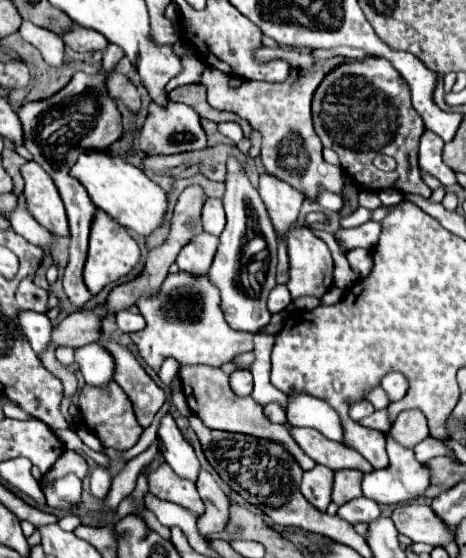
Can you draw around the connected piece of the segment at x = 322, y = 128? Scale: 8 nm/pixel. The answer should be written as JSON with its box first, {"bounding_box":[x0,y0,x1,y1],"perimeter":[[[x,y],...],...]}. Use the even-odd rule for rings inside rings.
{"bounding_box":[313,56,431,196],"perimeter":[[[377,56],[367,58],[343,58],[319,84],[313,96],[313,124],[321,142],[335,150],[341,168],[355,180],[361,190],[379,192],[385,188],[397,192],[409,192],[419,196],[431,196],[429,186],[421,180],[417,150],[423,134],[423,120],[411,104],[411,92],[407,82],[395,68]],[[377,154],[391,154],[397,162],[393,172],[381,172],[373,166]]]}

